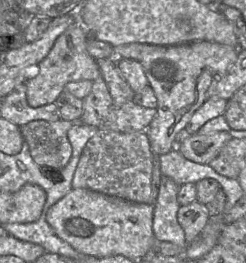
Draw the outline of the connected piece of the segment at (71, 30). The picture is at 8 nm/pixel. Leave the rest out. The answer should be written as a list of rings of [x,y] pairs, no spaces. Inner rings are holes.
[[[77,18],[76,22],[57,38],[49,54],[26,81],[27,102],[31,107],[36,108],[55,103],[70,82],[81,80],[94,82],[102,77],[97,61],[89,54],[86,44],[87,32]]]

